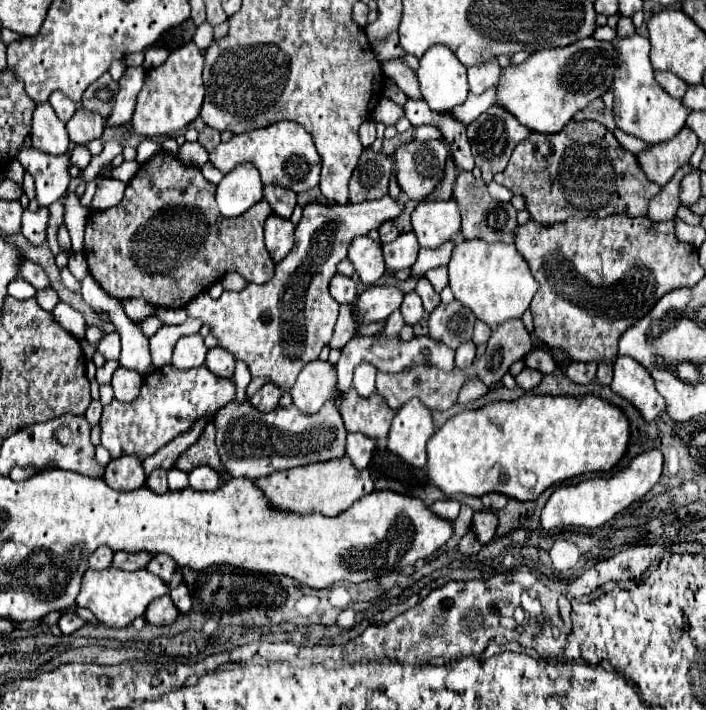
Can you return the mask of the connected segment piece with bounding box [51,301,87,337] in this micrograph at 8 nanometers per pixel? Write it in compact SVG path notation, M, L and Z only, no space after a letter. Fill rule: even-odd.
M59 301L55 307L53 307L53 319L65 329L65 331L69 331L69 333L73 333L75 337L79 337L79 335L85 335L85 329L87 329L87 325L85 325L85 319L83 319L83 315L79 313L79 311L75 311L75 309L71 309L67 303L63 303L63 301Z

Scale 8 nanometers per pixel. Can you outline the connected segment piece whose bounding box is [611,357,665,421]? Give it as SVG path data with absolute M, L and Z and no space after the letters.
M631 357L615 361L611 389L631 401L647 421L653 421L665 409L665 399L657 393L649 371Z

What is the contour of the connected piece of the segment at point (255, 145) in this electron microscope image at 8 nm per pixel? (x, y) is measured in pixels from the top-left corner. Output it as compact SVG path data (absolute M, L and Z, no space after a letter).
M277 121L265 129L253 129L241 135L233 135L227 143L219 143L211 153L209 161L221 171L229 173L237 163L251 161L259 173L263 185L281 185L289 187L295 193L303 193L315 185L319 185L321 173L321 157L315 149L313 137L299 125L291 121Z

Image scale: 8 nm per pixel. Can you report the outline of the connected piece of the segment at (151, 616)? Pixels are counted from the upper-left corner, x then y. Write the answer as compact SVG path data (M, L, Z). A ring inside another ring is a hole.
M163 595L163 597L159 597L159 599L155 599L155 601L149 603L145 619L149 623L153 623L153 625L167 625L167 623L173 623L177 619L177 615L179 615L179 611L173 605L171 597Z

